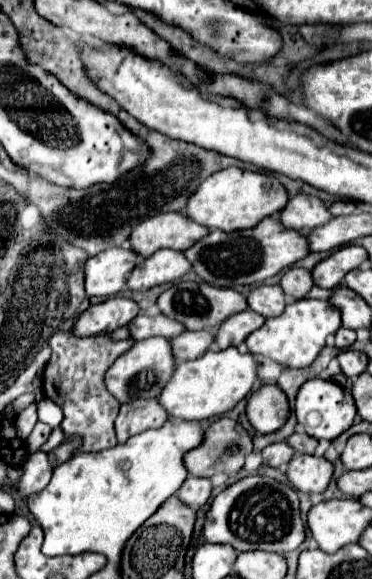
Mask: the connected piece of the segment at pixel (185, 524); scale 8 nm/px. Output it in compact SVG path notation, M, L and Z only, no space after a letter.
M169 497L169 501L165 501L165 505L161 505L161 509L157 509L157 513L153 513L143 525L145 529L149 529L149 525L173 525L173 529L181 529L181 537L193 537L195 519L195 509L177 497Z

